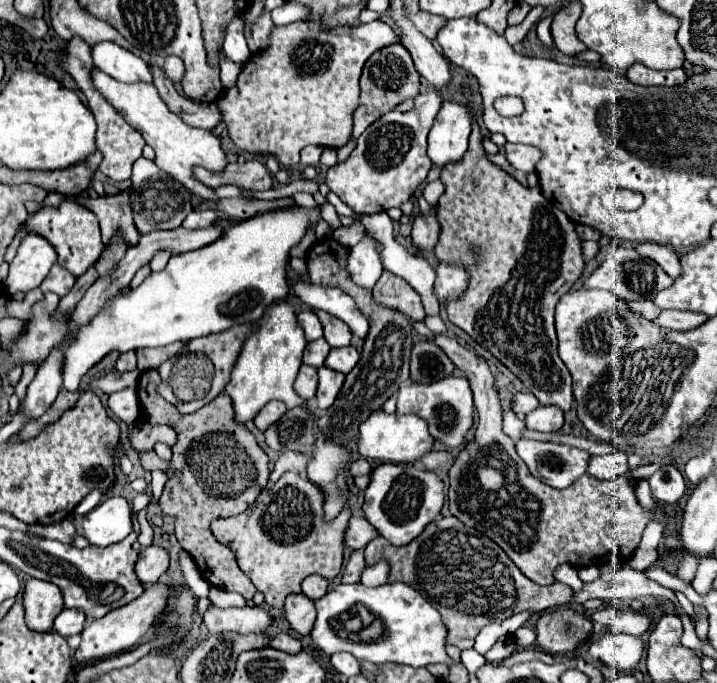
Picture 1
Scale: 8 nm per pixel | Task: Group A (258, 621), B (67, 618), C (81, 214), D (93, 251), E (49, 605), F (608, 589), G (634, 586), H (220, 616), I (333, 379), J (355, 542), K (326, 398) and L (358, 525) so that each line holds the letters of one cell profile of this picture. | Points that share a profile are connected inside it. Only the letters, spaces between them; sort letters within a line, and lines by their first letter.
A H
B
C D
E
F G
I K
J L

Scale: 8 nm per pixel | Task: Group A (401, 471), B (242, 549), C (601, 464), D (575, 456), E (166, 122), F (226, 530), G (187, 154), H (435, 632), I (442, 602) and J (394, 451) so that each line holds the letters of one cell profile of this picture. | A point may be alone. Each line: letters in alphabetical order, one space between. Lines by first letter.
A
B F
C
D
E G
H
I
J

